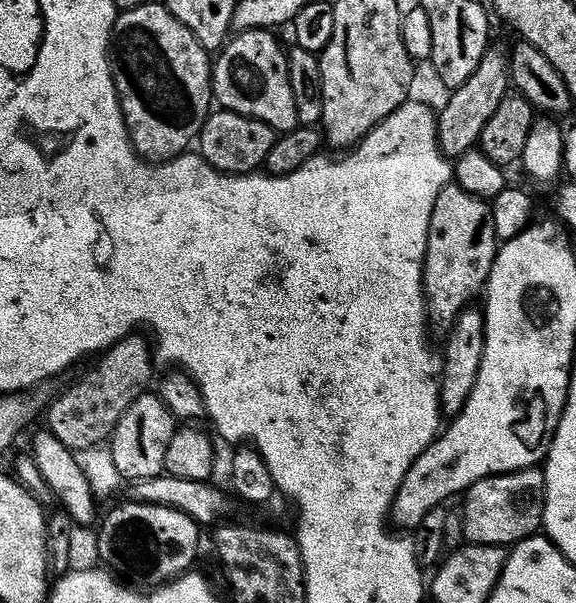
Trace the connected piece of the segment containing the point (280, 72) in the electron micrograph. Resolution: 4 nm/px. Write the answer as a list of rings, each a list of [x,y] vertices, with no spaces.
[[[270,28],[239,30],[217,51],[212,62],[212,98],[223,110],[240,112],[244,116],[268,124],[276,132],[285,132],[293,130],[295,126],[299,125],[299,120],[290,83],[288,54],[284,46],[282,50],[282,46],[274,34],[277,33]]]

